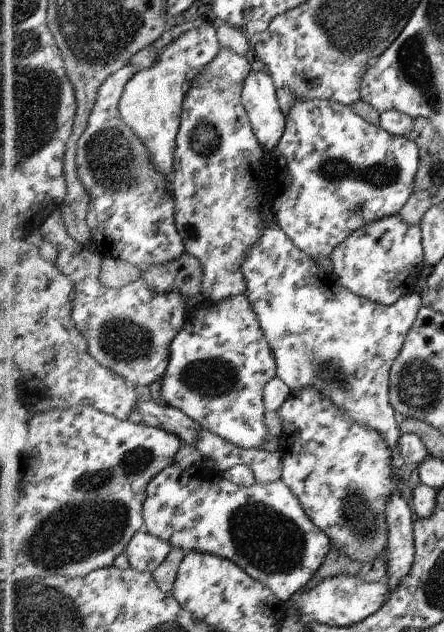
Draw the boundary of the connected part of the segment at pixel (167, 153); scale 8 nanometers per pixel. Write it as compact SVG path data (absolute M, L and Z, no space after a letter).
M202 24L201 27L192 29L182 33L182 35L174 35L174 39L170 44L164 48L165 53L156 65L156 68L138 73L135 75L135 79L127 86L127 90L123 96L123 102L121 103L121 115L124 122L144 141L146 147L151 152L153 163L156 165L158 172L163 172L163 175L168 177L170 181L170 191L173 187L173 179L177 169L176 166L176 153L179 134L183 127L184 107L187 103L188 93L188 81L189 75L194 69L204 68L212 64L217 56L221 55L223 51L222 45L220 45L219 34L214 27L210 27L207 24Z

